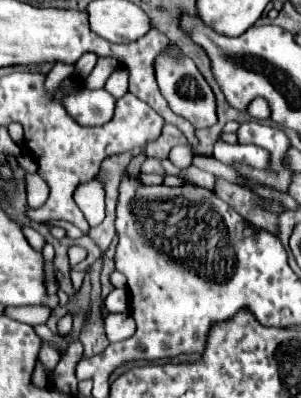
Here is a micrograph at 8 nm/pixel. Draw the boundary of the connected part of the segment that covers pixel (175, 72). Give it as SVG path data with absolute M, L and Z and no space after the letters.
M169 44L167 50L159 54L153 68L155 68L155 76L157 76L157 84L161 88L161 94L175 114L187 118L195 128L209 128L217 122L215 96L211 92L209 84L205 82L205 78L201 76L201 72L193 64L193 60L189 56L185 56L175 44Z

